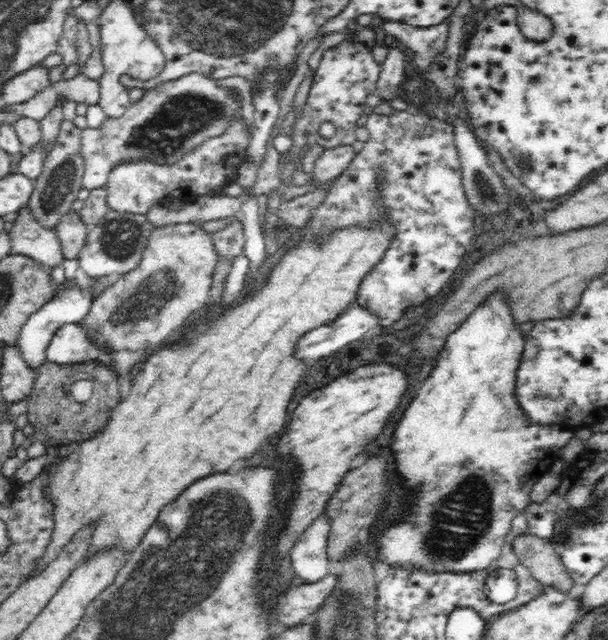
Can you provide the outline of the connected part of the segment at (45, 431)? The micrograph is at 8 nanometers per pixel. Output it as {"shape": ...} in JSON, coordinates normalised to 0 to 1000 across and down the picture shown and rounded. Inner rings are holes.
{"shape":[[[90,575],[90,578],[77,578],[74,584],[71,581],[61,581],[59,589],[56,591],[56,602],[48,614],[48,622],[44,622],[44,653],[46,659],[54,663],[56,666],[56,681],[59,686],[66,688],[72,694],[81,694],[86,702],[95,700],[97,697],[105,695],[120,695],[125,691],[141,689],[143,686],[155,683],[158,677],[169,672],[173,667],[179,648],[179,639],[169,634],[169,614],[166,608],[158,606],[145,627],[138,628],[138,631],[130,636],[125,627],[118,625],[117,619],[112,614],[99,616],[99,605],[105,595],[117,595],[123,588],[127,588],[127,581],[133,581],[133,578],[127,578],[127,575],[113,578],[107,578],[104,575]]]}

